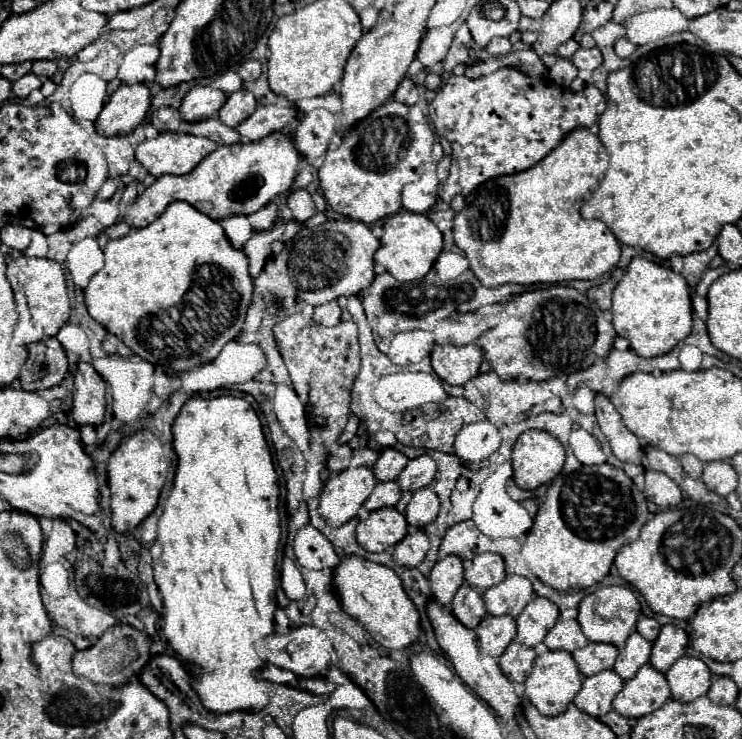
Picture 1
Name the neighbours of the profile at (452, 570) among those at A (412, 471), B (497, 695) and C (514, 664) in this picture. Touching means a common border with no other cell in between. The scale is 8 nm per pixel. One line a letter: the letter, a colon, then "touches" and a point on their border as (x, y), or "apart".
A: apart
B: touches (439, 601)
C: apart

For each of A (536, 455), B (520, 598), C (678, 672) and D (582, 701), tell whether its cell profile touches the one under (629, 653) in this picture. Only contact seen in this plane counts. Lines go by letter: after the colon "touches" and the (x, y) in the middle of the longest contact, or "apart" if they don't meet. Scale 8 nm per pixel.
A: apart
B: apart
C: apart
D: touches (618, 674)

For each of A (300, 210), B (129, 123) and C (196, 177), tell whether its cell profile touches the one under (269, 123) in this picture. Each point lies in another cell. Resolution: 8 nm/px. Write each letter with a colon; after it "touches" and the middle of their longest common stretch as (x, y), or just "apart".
A: apart
B: apart
C: touches (262, 136)

